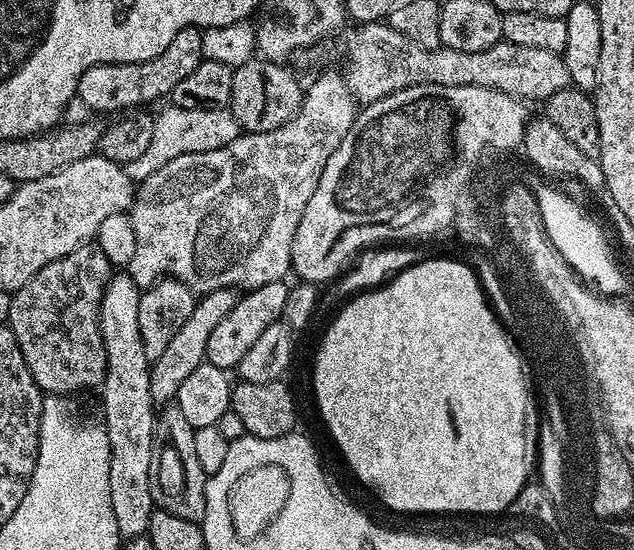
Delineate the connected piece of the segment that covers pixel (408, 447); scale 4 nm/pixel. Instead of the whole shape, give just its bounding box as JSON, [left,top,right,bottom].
[313,262,531,513]

